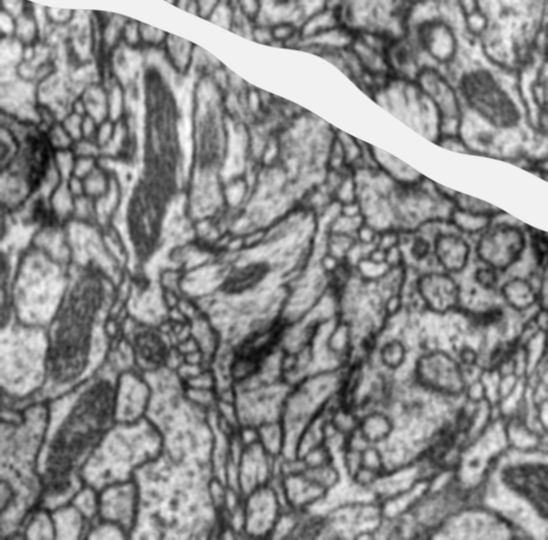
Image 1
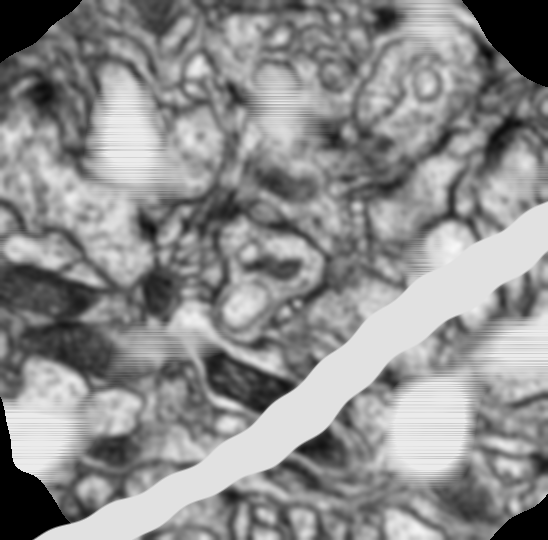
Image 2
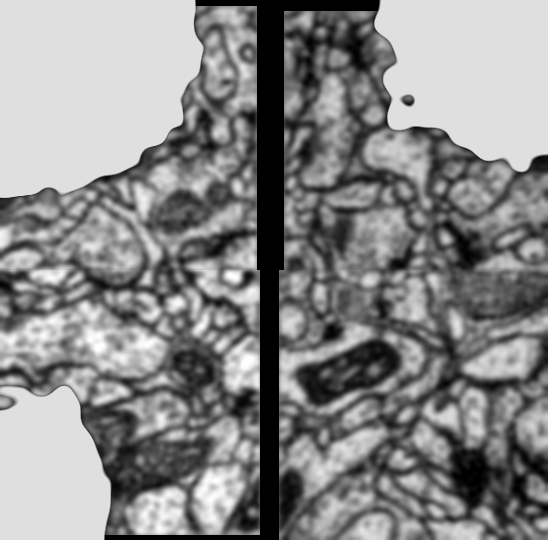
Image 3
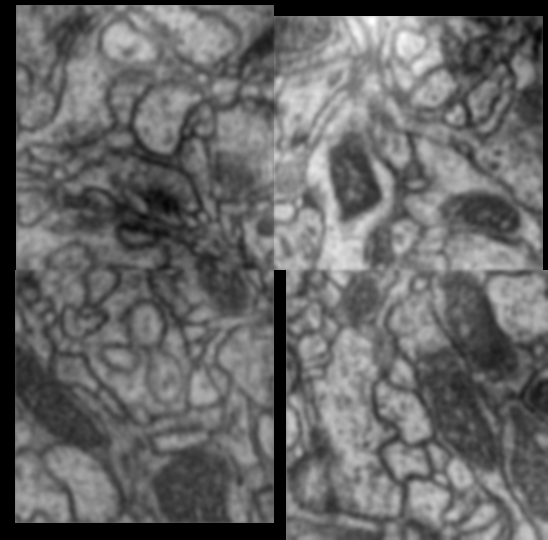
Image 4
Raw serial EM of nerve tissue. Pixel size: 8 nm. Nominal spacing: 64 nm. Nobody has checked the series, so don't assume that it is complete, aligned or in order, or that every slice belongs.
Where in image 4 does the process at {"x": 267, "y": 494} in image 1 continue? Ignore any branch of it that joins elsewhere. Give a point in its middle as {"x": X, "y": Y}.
{"x": 269, "y": 431}

